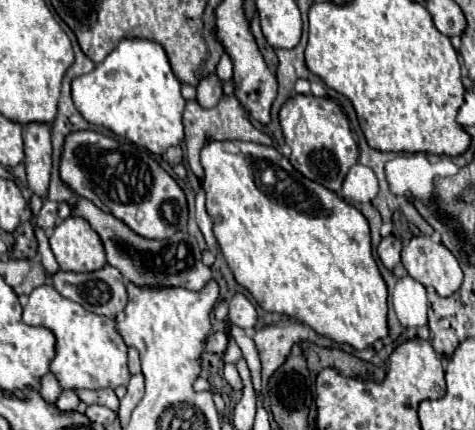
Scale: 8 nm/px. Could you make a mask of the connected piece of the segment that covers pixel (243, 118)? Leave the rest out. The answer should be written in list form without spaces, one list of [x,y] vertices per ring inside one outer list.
[[[235,94],[223,96],[217,102],[217,106],[213,106],[213,108],[201,108],[197,98],[187,100],[185,114],[183,114],[183,124],[185,124],[185,144],[187,144],[189,166],[191,166],[191,170],[195,172],[197,178],[203,176],[203,168],[201,168],[201,162],[199,162],[199,152],[201,152],[207,138],[213,138],[213,140],[247,140],[247,142],[257,142],[257,144],[271,146],[271,138],[265,132],[257,130],[249,122],[249,116],[247,116],[245,108],[241,106],[241,102],[235,98]]]

